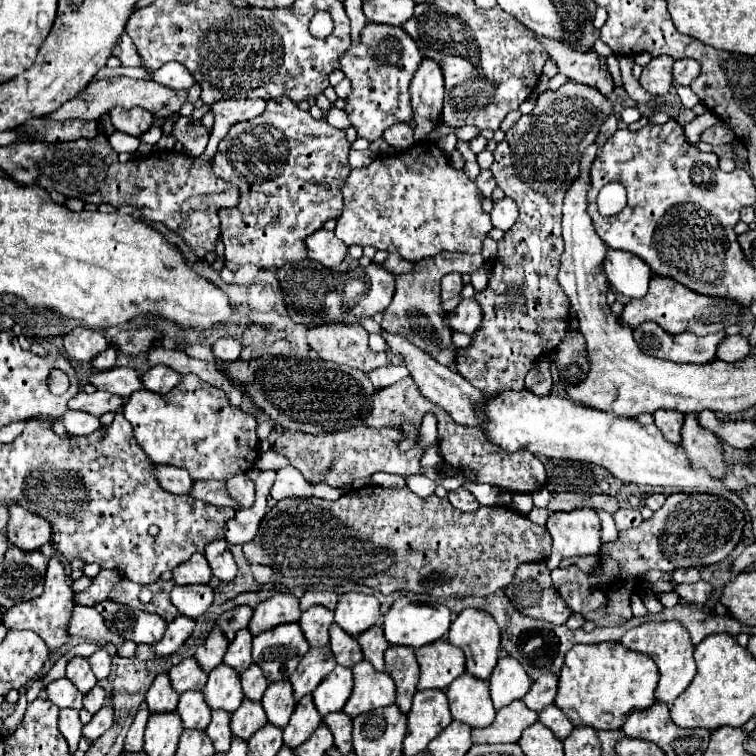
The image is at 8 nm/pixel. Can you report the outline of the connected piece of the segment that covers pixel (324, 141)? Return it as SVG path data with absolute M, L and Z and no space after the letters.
M288 96L270 100L268 108L254 120L234 124L220 142L212 160L212 172L218 178L234 184L240 192L238 206L218 212L222 228L220 236L226 246L226 268L232 272L236 272L242 264L280 268L284 264L304 260L306 236L320 230L326 220L338 218L342 214L342 184L346 184L350 174L348 152L350 142L346 140L344 130L332 128L324 118L312 118L310 112L302 112Z

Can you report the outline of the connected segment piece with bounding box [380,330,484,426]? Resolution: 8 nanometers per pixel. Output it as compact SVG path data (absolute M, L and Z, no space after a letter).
M382 330L380 336L388 342L390 350L404 362L404 366L410 372L410 378L414 378L414 382L418 384L418 390L422 390L422 396L426 396L426 400L442 406L458 424L464 426L480 426L482 422L474 416L474 406L484 398L482 392L478 392L478 388L474 388L464 376L458 376L458 372L438 364L434 358L426 356L426 352L414 348L414 344L410 344L408 340L402 340L402 336L394 336L394 332L386 332Z

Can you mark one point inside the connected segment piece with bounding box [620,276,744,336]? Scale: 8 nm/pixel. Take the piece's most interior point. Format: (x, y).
(672, 305)

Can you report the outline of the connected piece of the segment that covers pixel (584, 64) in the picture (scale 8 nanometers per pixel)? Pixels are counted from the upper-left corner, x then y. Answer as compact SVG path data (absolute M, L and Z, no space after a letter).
M538 38L538 42L546 48L552 62L558 66L558 72L568 76L574 82L596 86L604 96L610 96L614 90L614 84L610 82L610 76L604 72L604 62L594 52L578 52L568 44L562 44L560 40L546 40Z

